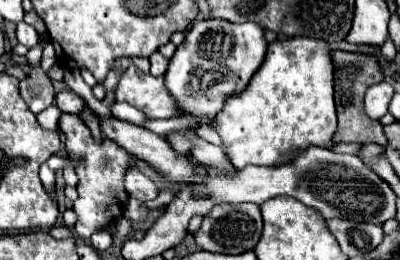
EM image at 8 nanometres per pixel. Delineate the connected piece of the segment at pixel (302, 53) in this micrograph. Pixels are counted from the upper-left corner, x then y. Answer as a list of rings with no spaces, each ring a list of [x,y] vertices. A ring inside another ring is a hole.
[[[290,37],[286,41],[274,41],[268,45],[268,55],[264,59],[264,63],[260,65],[260,71],[254,75],[254,79],[248,83],[248,87],[240,93],[240,95],[234,95],[234,97],[228,97],[226,103],[224,103],[224,109],[216,115],[216,127],[214,131],[220,135],[222,139],[222,147],[228,155],[228,159],[232,161],[232,165],[236,169],[244,169],[246,165],[266,165],[266,167],[278,167],[278,165],[284,165],[284,163],[290,163],[298,153],[306,151],[310,145],[322,145],[326,149],[334,149],[334,133],[336,133],[336,107],[334,107],[334,83],[332,83],[332,61],[330,61],[330,55],[328,55],[330,47],[328,43],[320,41],[320,39],[308,39],[308,37]]]

